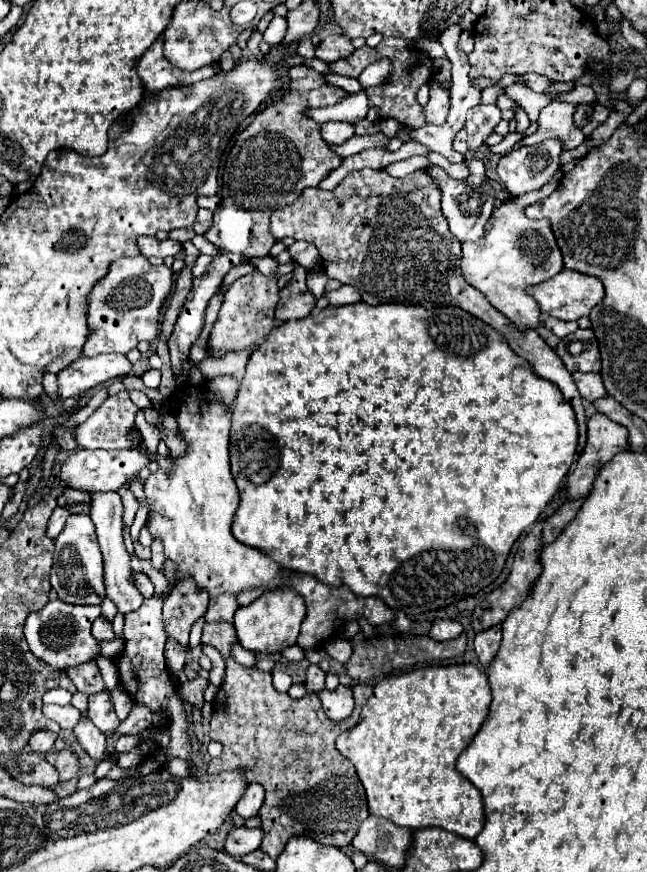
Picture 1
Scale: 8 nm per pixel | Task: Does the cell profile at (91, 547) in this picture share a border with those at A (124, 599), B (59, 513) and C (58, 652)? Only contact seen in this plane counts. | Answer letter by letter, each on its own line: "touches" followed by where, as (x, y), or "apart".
A: touches (100, 553)
B: touches (62, 528)
C: touches (77, 604)

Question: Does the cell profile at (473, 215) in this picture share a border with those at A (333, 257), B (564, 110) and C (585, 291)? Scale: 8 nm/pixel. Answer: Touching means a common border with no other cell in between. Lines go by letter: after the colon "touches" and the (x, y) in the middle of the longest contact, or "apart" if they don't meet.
A: touches (445, 219)
B: apart
C: apart

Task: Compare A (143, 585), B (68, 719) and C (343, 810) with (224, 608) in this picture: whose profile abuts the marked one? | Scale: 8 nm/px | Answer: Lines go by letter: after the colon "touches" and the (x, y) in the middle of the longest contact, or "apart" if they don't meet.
A: apart
B: apart
C: touches (219, 621)

